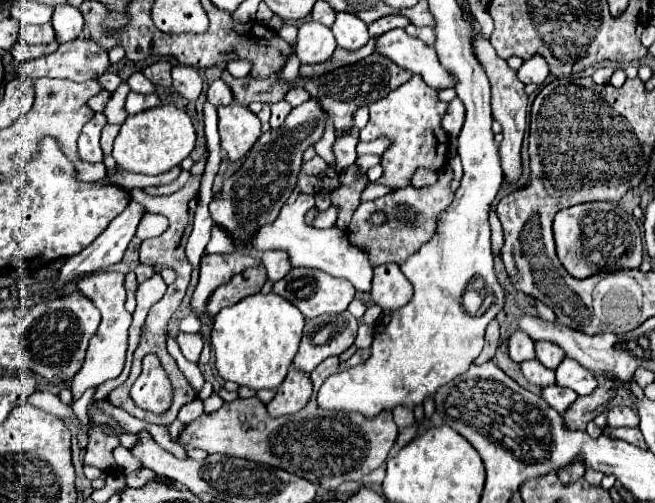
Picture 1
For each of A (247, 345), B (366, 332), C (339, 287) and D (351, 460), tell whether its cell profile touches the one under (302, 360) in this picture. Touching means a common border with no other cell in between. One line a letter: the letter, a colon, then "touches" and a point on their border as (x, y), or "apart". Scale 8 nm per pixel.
A: touches (299, 343)
B: touches (356, 333)
C: touches (327, 313)
D: touches (322, 361)

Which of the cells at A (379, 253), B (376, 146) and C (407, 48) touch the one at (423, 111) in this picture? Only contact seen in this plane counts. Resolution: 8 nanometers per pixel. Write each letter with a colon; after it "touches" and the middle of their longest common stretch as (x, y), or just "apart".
A: touches (401, 187)
B: touches (379, 137)
C: touches (425, 82)

